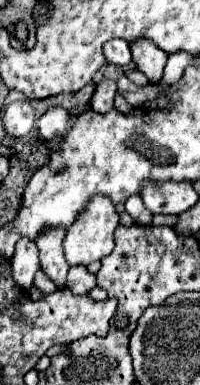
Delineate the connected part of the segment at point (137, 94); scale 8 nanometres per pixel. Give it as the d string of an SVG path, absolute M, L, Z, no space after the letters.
M125 75L121 76L117 81L117 92L133 107L138 107L146 101L155 99L160 89L162 89L162 83L139 87L132 83Z

